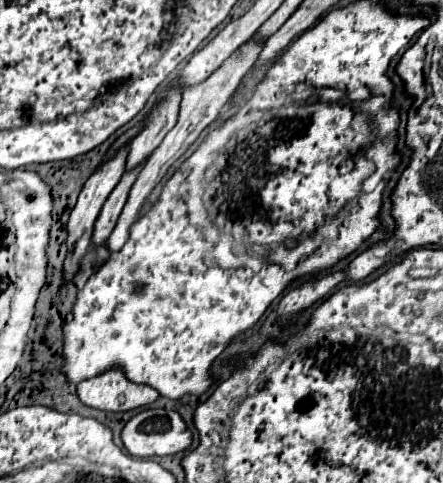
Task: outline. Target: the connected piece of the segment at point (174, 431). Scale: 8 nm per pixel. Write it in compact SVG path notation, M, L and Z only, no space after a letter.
M145 408L137 414L133 414L123 430L121 430L121 442L127 448L129 454L149 458L149 456L167 456L167 454L177 454L189 448L191 444L191 432L187 430L183 418L175 410L167 408Z

